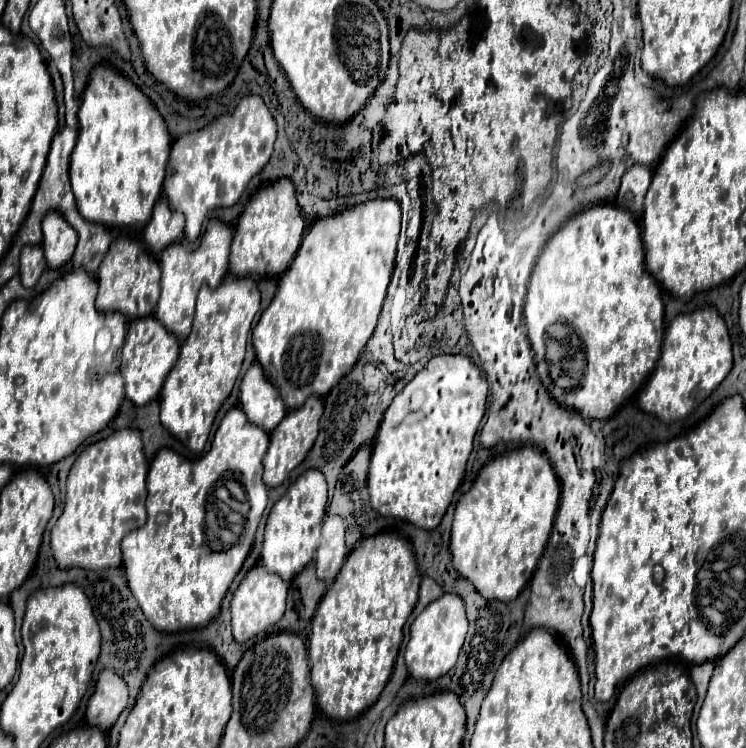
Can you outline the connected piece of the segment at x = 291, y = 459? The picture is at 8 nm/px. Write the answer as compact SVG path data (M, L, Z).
M311 396L299 410L291 410L281 420L279 428L275 428L275 432L271 432L271 444L269 444L269 450L263 458L263 482L267 484L267 488L281 486L285 482L285 478L289 476L289 472L305 460L307 452L315 444L321 414L323 414L323 402L317 396Z

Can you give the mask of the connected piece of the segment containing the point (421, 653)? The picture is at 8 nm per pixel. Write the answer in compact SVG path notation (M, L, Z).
M443 594L439 600L431 602L411 624L411 634L409 634L411 638L405 650L405 664L411 678L433 682L445 676L457 662L465 634L467 634L467 616L463 600L459 596Z

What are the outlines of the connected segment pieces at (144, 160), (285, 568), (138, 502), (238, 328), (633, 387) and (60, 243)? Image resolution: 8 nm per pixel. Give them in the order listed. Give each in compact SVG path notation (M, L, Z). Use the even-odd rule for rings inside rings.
M97 66L91 72L83 104L79 110L79 138L71 152L71 188L79 214L91 222L113 226L145 226L151 218L155 202L161 198L163 178L171 152L171 136L163 116L149 102L149 98L123 74L109 66Z
M319 470L303 472L287 490L287 494L271 508L267 526L265 526L265 542L261 552L261 564L267 572L279 574L283 580L293 580L315 556L315 548L319 546L321 524L327 510L327 482Z
M119 430L87 446L75 460L67 478L65 510L51 530L51 550L61 570L103 570L121 566L121 540L147 522L147 472L139 430Z
M227 278L215 290L203 284L199 292L193 330L161 390L161 424L195 454L203 452L215 416L235 386L257 310L259 288L253 278Z
M603 204L581 210L551 236L531 276L525 326L535 352L537 374L551 396L581 412L585 420L609 420L649 380L665 334L661 288L643 266L643 242L637 218L625 208Z
M49 212L43 220L43 250L49 268L61 268L67 264L77 246L77 232L67 224L67 220L57 214Z

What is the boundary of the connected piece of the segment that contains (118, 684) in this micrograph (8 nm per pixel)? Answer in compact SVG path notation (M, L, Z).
M105 668L97 680L95 694L87 702L87 724L107 732L125 710L127 698L127 684L111 668Z

